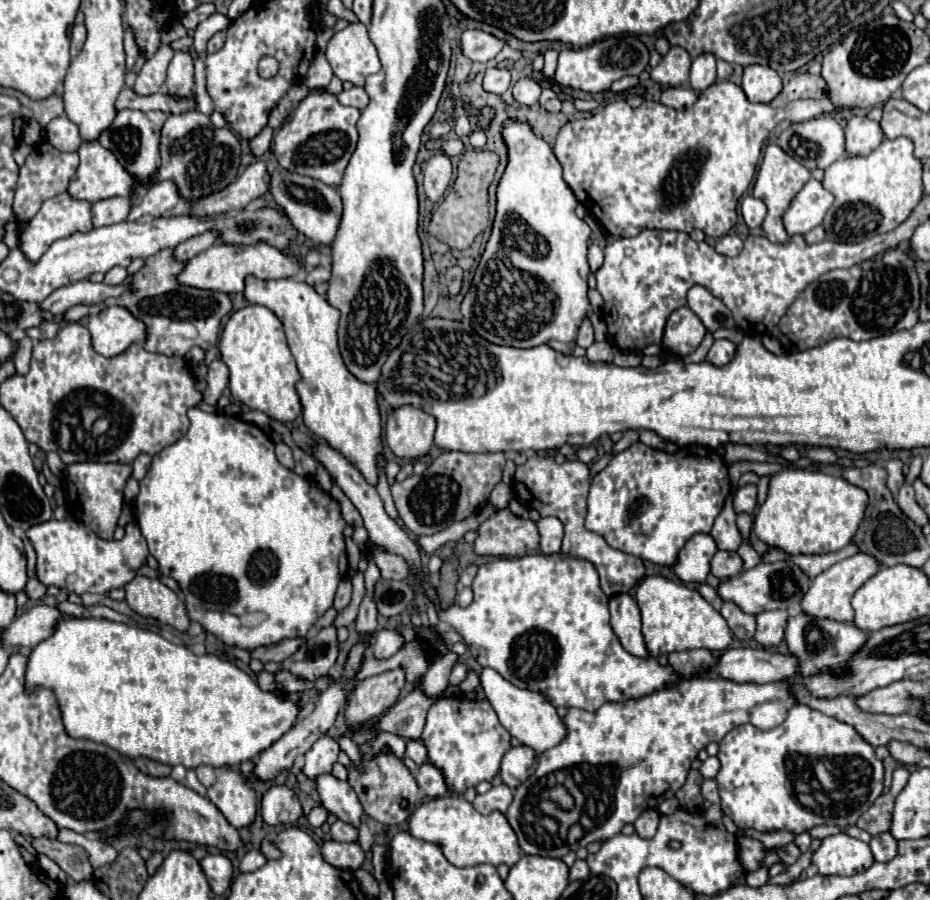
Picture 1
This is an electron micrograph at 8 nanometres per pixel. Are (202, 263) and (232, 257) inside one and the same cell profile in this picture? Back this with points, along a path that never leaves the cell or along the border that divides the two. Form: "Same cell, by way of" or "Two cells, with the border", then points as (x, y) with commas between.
Same cell, by way of (217, 254)

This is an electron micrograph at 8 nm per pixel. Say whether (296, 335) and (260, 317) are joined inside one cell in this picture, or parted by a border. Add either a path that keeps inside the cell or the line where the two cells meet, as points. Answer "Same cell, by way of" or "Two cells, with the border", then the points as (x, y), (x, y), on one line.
Two cells, with the border (249, 303), (260, 304), (265, 306), (265, 308), (269, 308), (281, 320), (291, 354), (295, 357), (297, 370), (299, 370), (301, 375)

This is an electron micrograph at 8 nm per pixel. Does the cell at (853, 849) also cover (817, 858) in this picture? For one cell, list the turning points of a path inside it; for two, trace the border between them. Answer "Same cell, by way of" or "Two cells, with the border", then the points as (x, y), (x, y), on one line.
Same cell, by way of (826, 849)

